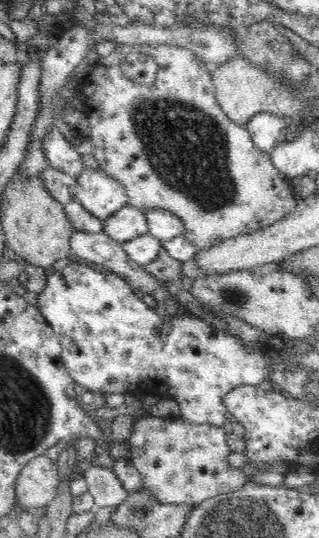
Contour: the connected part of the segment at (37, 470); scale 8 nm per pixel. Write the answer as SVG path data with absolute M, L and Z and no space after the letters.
M39 455L25 464L16 481L16 500L22 511L35 512L53 501L60 483L57 460Z

